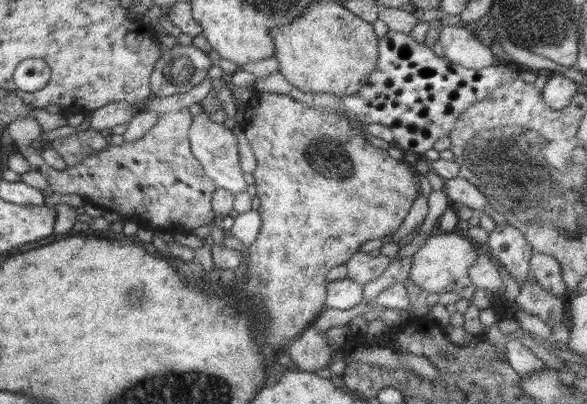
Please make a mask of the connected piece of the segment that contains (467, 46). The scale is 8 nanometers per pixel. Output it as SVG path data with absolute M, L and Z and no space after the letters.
M454 25L442 26L440 45L446 51L449 61L468 69L482 69L497 63L490 46L484 46L472 31Z

